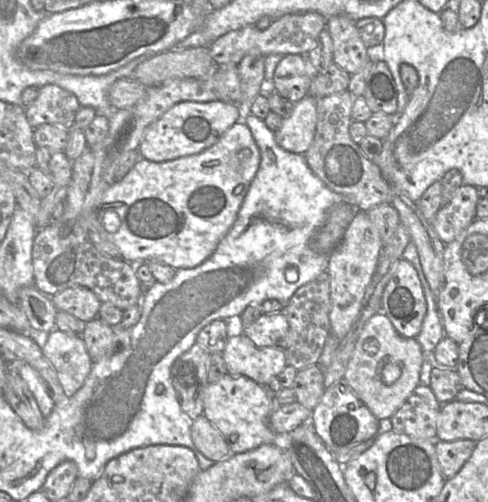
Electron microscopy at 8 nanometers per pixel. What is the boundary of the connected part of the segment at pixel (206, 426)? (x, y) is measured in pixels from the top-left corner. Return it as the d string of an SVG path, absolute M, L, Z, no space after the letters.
M204 414L191 421L191 439L195 447L213 462L220 462L231 454L225 438Z

